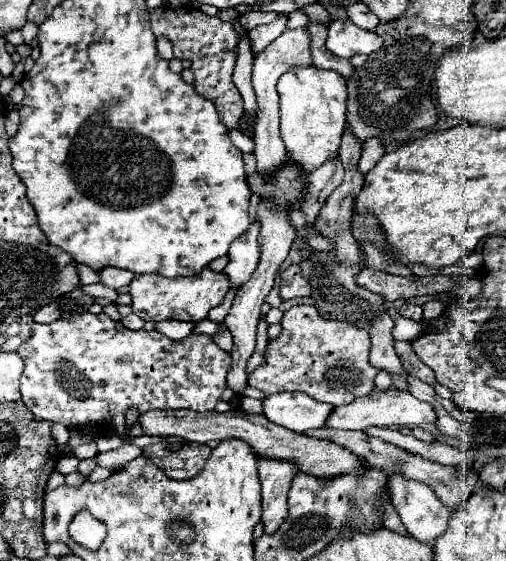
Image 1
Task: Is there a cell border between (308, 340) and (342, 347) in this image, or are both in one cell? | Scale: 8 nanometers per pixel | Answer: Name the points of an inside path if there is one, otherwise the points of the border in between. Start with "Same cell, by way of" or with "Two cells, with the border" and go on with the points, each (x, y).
Same cell, by way of (320, 352), (332, 346)

